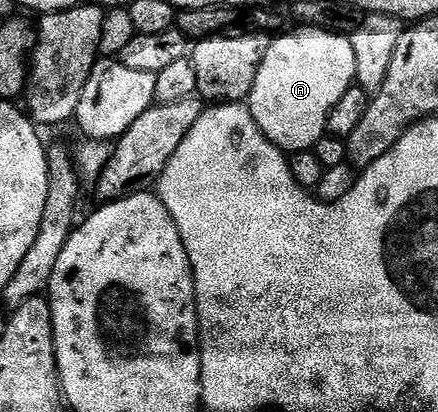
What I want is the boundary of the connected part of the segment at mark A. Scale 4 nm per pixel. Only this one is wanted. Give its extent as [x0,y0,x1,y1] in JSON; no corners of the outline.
[247,28,355,152]

